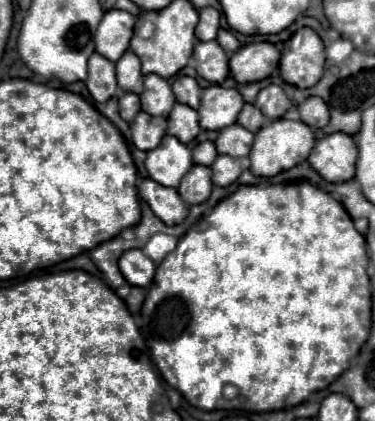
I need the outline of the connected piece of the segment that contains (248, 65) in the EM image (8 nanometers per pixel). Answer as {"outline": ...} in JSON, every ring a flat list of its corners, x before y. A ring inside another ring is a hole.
{"outline":[[273,43,243,45,229,59,231,77,237,83,253,83,269,77,279,65,279,51]]}

